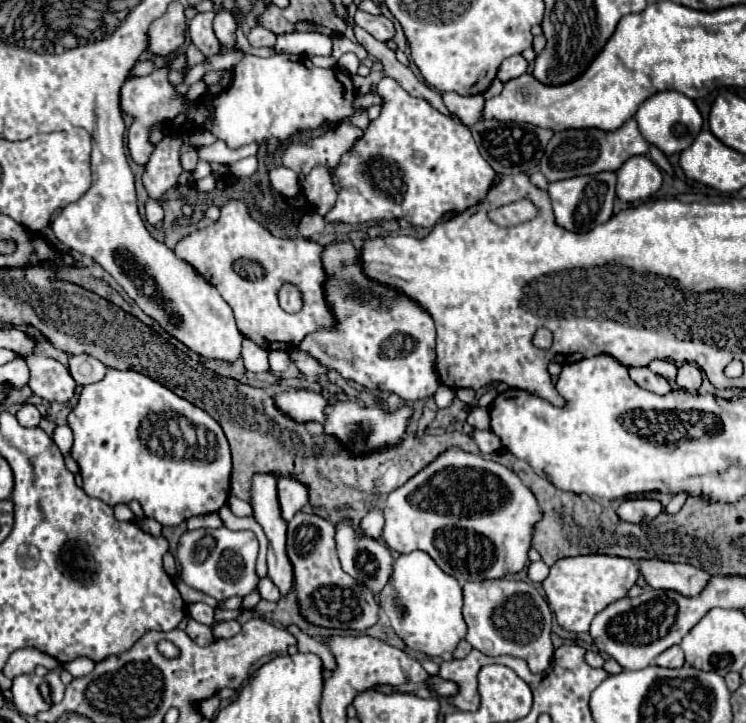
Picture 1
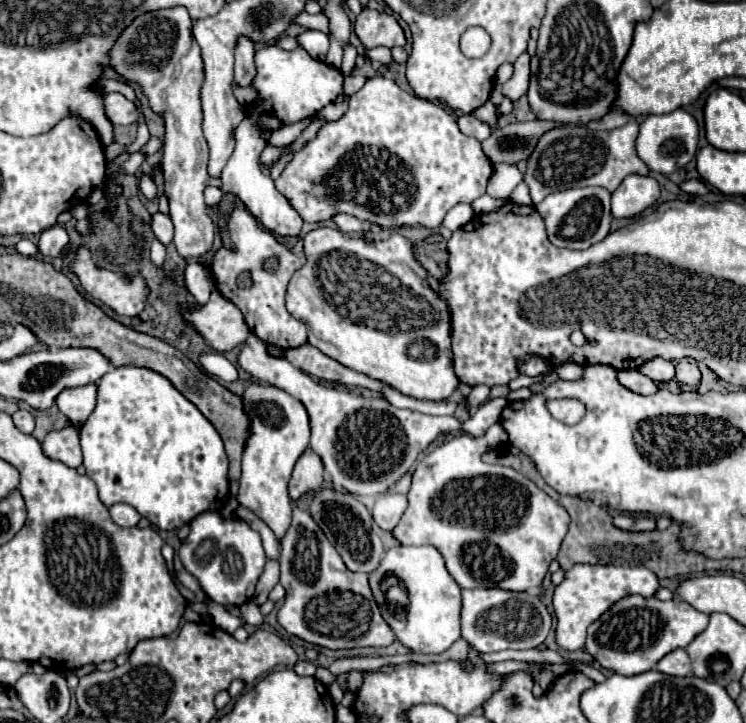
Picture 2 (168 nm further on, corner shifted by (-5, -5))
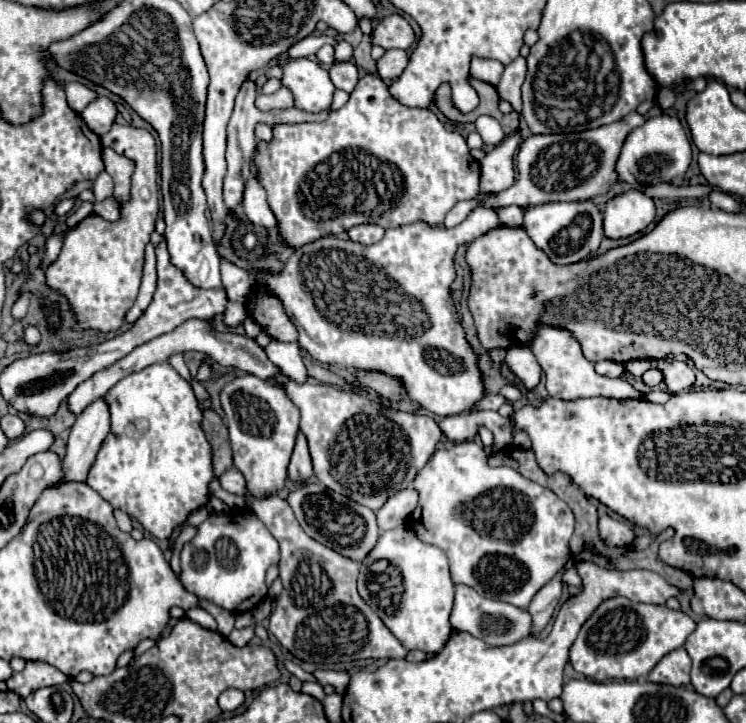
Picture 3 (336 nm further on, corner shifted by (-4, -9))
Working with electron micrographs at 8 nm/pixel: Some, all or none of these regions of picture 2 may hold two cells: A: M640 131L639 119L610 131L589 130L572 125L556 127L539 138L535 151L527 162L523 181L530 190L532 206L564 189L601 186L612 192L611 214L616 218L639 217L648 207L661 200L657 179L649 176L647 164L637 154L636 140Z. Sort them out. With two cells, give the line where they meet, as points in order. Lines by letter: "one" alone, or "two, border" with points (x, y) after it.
A: two, border (648, 175), (631, 173), (611, 191)

